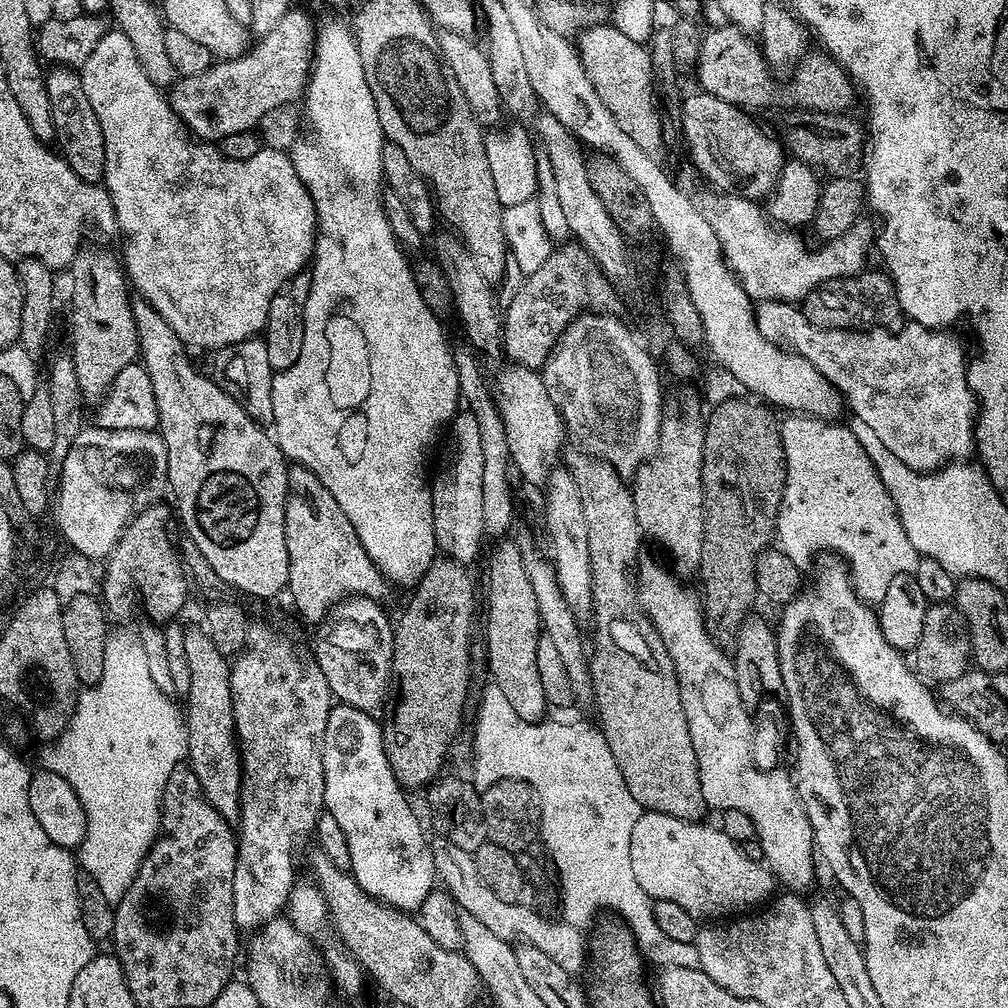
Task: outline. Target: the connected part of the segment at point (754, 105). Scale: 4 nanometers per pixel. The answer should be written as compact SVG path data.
M723 25L708 34L706 32L701 39L694 65L699 89L747 112L764 110L776 100L776 92L770 87L770 66L765 62L759 45L742 35L745 33L737 25Z

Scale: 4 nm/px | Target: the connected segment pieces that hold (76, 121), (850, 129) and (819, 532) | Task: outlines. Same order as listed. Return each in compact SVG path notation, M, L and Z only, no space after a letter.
M54 66L47 71L45 80L55 128L54 140L58 142L57 149L61 157L85 183L99 183L104 173L104 139L94 108L86 98L81 75L75 69Z
M792 110L782 122L785 151L797 161L811 166L829 179L863 177L863 152L866 147L866 130L848 117L848 114Z
M792 414L788 416L789 420L780 420L778 427L780 429L780 442L784 451L784 469L786 470L786 478L784 479L784 493L782 494L782 502L780 509L776 515L776 531L774 533L775 543L781 552L784 552L799 566L806 565L808 559L815 552L837 552L839 559L846 565L847 571L850 573L850 585L853 591L861 600L869 605L878 606L882 602L882 598L886 598L886 589L890 587L890 582L894 582L894 578L912 574L917 565L918 555L914 546L910 544L906 531L903 529L902 522L895 510L895 504L891 501L887 493L886 486L882 484L872 464L870 458L866 456L862 446L859 445L855 434L851 427L844 426L842 428L838 422L827 422L825 419L816 419L813 416Z

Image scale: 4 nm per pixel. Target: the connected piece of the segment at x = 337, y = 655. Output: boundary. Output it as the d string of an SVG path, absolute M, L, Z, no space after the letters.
M345 598L335 604L327 616L319 621L316 632L316 652L314 659L316 665L322 670L326 682L330 686L333 697L339 703L349 704L370 717L377 715L380 707L383 709L384 691L390 688L390 669L392 667L392 653L394 651L394 628L375 609L377 608L366 598Z

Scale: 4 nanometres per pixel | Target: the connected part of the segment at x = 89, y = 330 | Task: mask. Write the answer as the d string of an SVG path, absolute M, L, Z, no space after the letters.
M88 246L81 247L80 251L76 253L75 258L70 265L70 273L72 272L72 349L70 355L74 362L74 374L78 378L78 386L80 387L79 395L85 396L88 400L99 402L104 399L104 396L110 390L110 386L114 382L114 378L118 378L118 374L122 374L122 370L127 364L133 363L138 356L138 341L136 338L136 323L134 322L132 314L133 297L128 296L130 293L130 284L126 279L126 273L122 267L121 261L116 260L108 252L103 252L100 248L88 248Z

